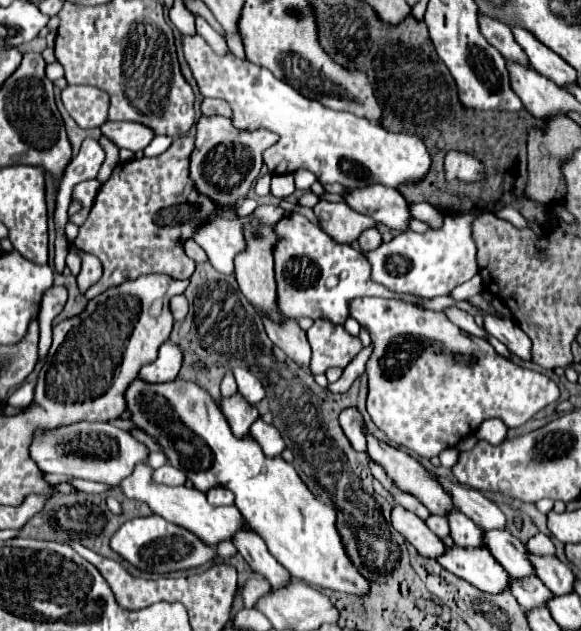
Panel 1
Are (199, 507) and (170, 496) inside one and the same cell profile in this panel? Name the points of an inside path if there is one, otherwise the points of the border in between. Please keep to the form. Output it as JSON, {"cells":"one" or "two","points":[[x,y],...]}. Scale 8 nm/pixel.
{"cells":"one","points":[[185,502]]}

